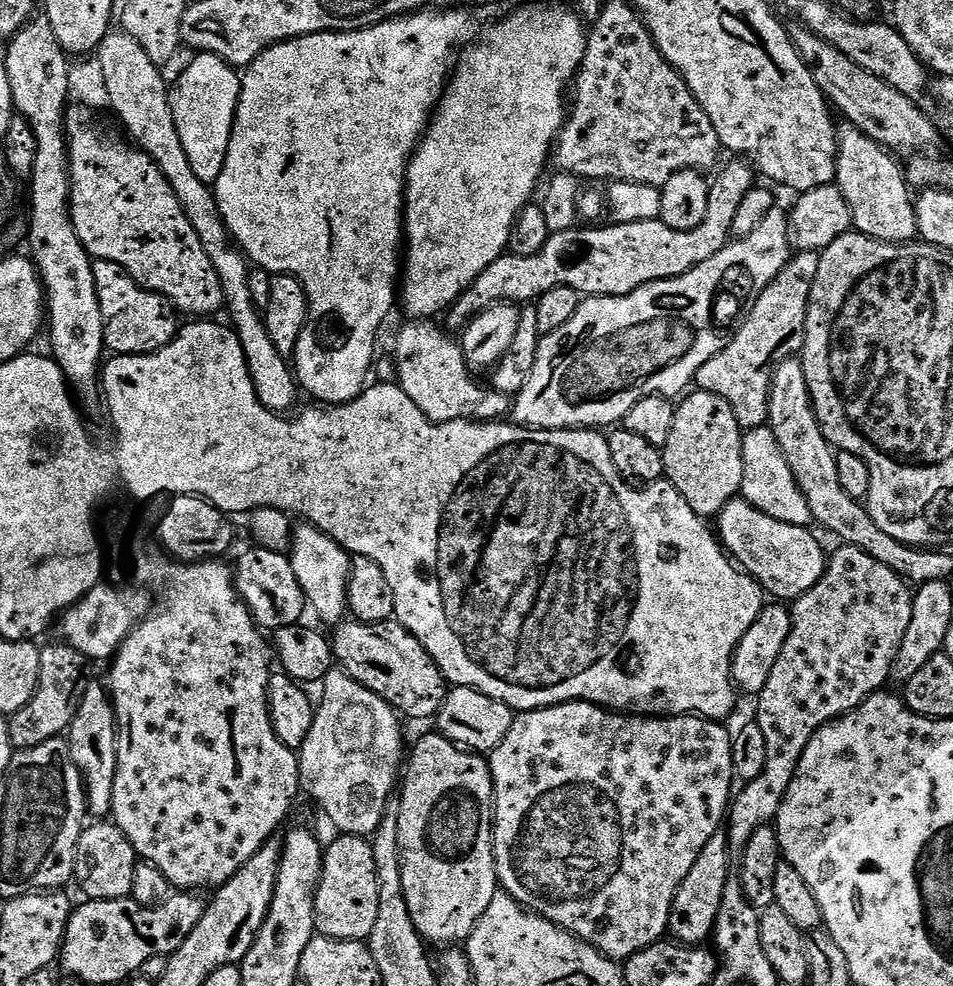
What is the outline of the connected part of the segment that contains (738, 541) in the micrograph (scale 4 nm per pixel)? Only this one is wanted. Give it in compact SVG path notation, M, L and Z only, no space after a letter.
M742 498L731 500L718 517L718 539L724 551L748 575L760 583L769 597L780 602L794 602L822 578L826 567L826 551L808 528L790 526L762 514Z

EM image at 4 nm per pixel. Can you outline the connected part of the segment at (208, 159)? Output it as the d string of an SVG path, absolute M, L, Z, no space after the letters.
M209 52L197 53L194 59L169 89L168 101L174 114L175 129L194 174L209 186L221 176L236 120L237 102L240 100L239 71Z

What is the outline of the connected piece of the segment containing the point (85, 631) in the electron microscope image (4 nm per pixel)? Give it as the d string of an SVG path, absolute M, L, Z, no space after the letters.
M101 582L59 617L59 639L78 650L78 654L82 654L85 661L108 662L116 655L124 639L132 633L132 629L140 623L145 612L142 593L131 592L128 588L111 588L107 582Z

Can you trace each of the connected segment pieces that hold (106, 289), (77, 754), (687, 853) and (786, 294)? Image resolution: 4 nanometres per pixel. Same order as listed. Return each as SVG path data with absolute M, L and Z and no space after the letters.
M93 259L94 286L98 286L98 306L102 306L104 346L118 356L148 356L162 350L176 336L178 313L165 296L140 287L123 268L109 260Z
M89 683L84 689L78 710L66 733L70 758L78 766L84 779L86 812L92 818L104 818L112 810L112 791L118 762L116 741L116 712L112 709L112 697L105 685Z
M585 700L519 713L513 719L506 738L502 738L502 742L490 754L494 797L492 853L496 856L496 879L499 887L529 912L566 929L571 936L577 936L592 948L597 948L610 960L627 962L634 954L646 950L652 944L661 943L668 932L672 903L686 874L690 874L690 866L698 862L702 846L706 846L706 842L710 842L710 838L721 831L730 811L730 801L734 796L733 733L727 732L724 727L723 723L705 720L695 714L667 718L633 716L599 708Z
M802 250L795 253L787 266L775 276L766 290L757 298L756 305L744 317L744 322L730 342L730 346L726 346L726 350L710 358L710 362L706 362L702 370L698 370L694 381L695 387L701 392L709 392L730 402L741 429L762 428L769 423L768 403L771 400L772 379L776 368L787 360L793 359L797 354L803 353L810 290L813 288L814 278L817 277L819 261L820 255L817 252Z

